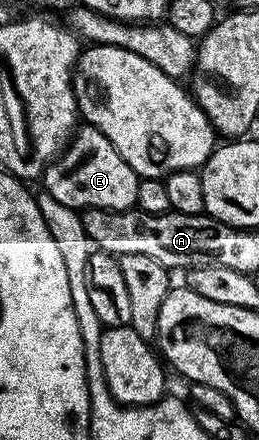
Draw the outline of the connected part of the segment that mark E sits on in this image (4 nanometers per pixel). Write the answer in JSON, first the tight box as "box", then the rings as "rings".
{"box":[42,124,140,212],"rings":[[[92,124],[76,127],[67,147],[43,169],[42,191],[48,192],[61,206],[76,210],[104,208],[114,212],[125,212],[137,205],[137,186],[140,176],[117,154],[113,142],[101,134]]]}

